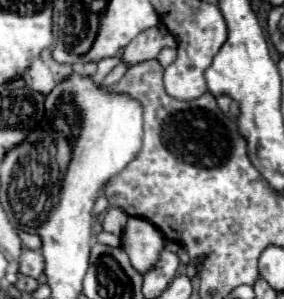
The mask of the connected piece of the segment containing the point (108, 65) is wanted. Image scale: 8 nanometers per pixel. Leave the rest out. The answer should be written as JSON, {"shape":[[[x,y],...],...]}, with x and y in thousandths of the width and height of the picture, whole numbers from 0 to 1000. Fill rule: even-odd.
{"shape":[[[423,167],[423,181],[408,181],[408,194],[359,194],[359,201],[345,207],[345,234],[338,234],[338,247],[331,247],[331,268],[338,268],[338,274],[359,274],[366,254],[373,254],[408,214],[423,214],[430,174],[437,174],[437,167]]]}

